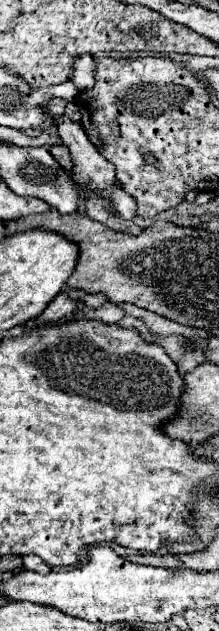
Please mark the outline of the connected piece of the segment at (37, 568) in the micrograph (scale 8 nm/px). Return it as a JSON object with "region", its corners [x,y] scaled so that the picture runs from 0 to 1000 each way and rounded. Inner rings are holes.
{"region":[[[110,881],[100,884],[110,887],[110,900],[119,903],[155,903],[155,906],[183,906],[183,910],[219,910],[237,900],[210,894],[210,891],[192,891],[174,881]]]}

